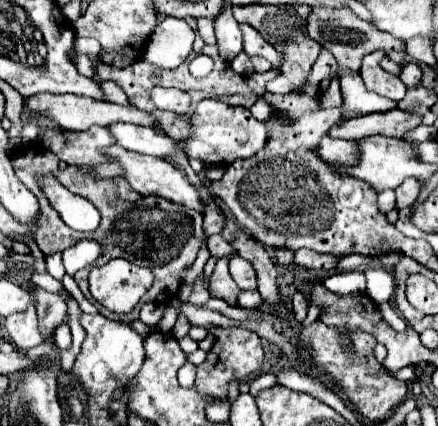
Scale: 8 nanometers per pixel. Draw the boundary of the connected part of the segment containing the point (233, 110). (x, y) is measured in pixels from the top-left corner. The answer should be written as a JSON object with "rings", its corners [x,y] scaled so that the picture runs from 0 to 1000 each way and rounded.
{"rings":[[[457,237],[434,279],[434,317],[416,326],[425,364],[466,387],[525,387],[539,373],[584,364],[607,336],[607,293],[589,284],[571,256],[530,251],[507,237]]]}

